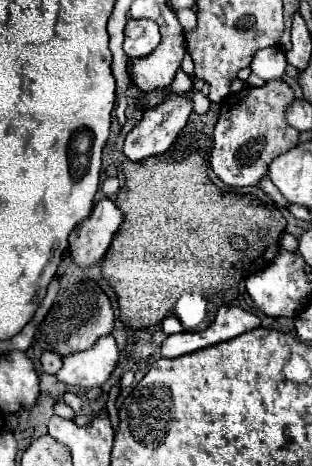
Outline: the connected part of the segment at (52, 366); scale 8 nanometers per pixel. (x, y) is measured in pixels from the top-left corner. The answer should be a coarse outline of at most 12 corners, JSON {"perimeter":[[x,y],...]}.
{"perimeter":[[44,351],[40,361],[44,373],[56,375],[62,367],[58,353]]}

